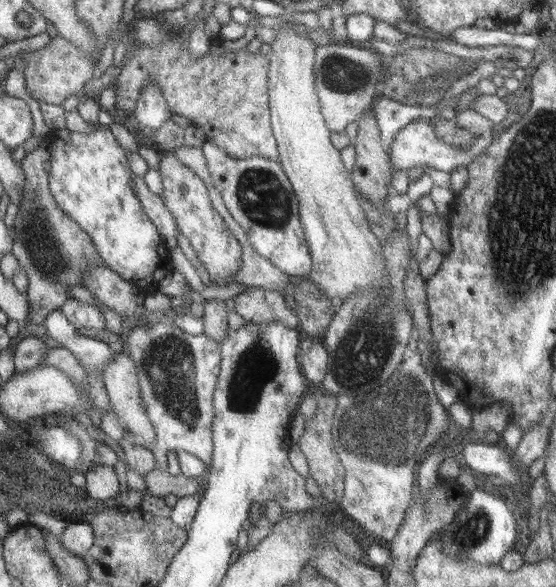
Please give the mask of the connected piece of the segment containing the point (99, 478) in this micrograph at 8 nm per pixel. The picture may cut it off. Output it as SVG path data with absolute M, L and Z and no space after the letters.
M95 465L84 473L86 477L87 495L95 498L103 505L113 503L119 493L119 479L113 467Z

